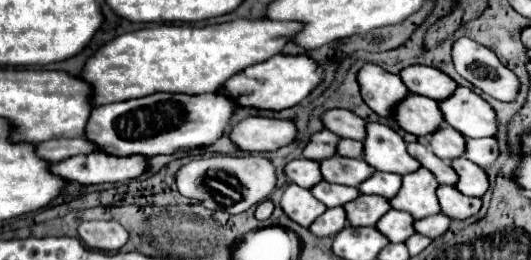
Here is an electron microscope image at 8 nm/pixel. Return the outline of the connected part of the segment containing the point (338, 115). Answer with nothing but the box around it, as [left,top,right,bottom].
[322,110,366,140]

